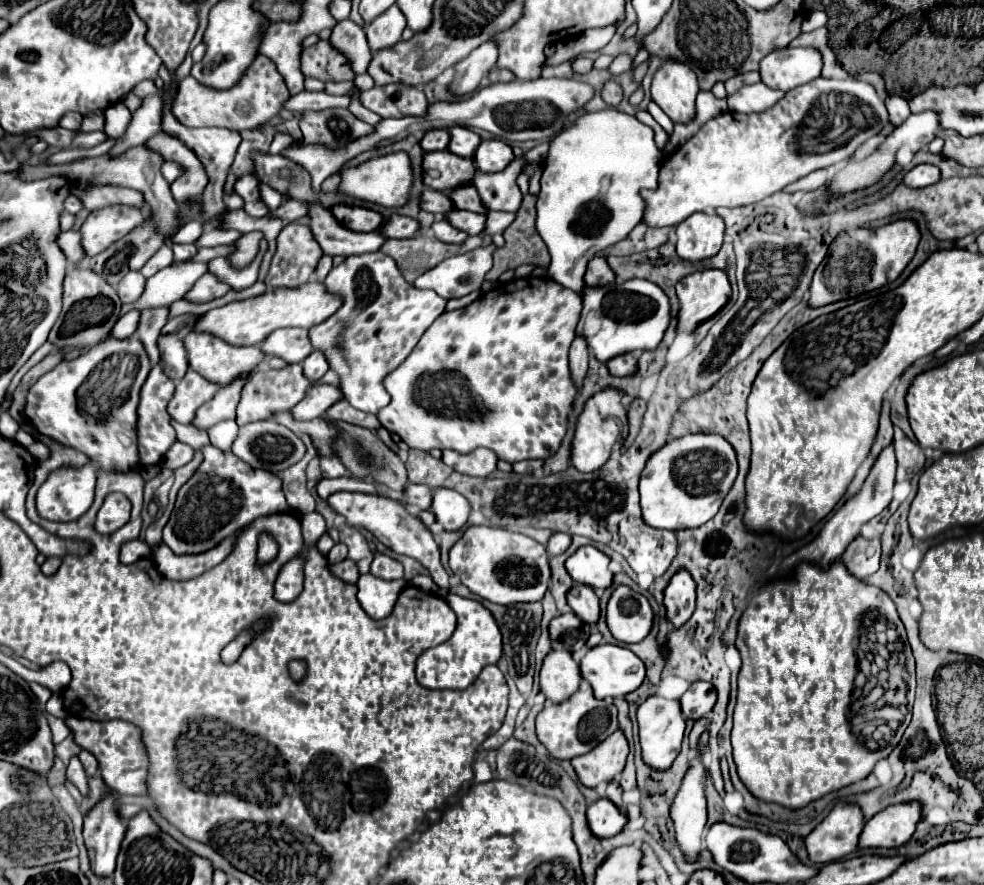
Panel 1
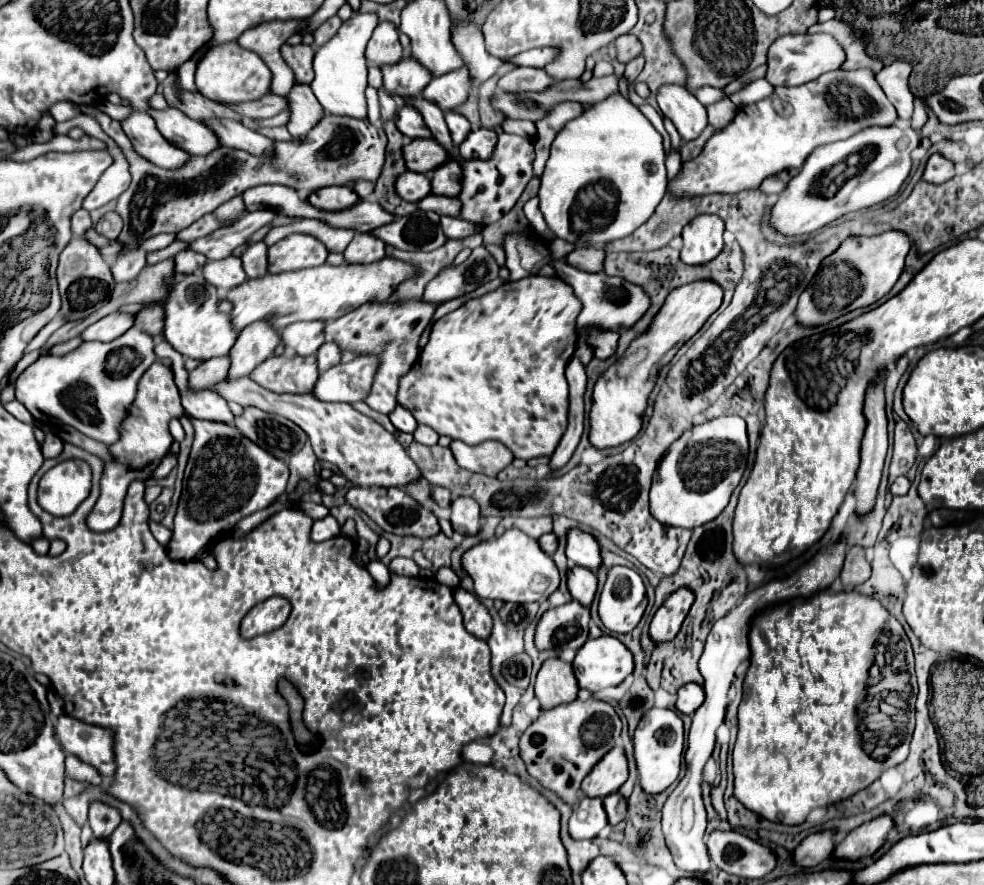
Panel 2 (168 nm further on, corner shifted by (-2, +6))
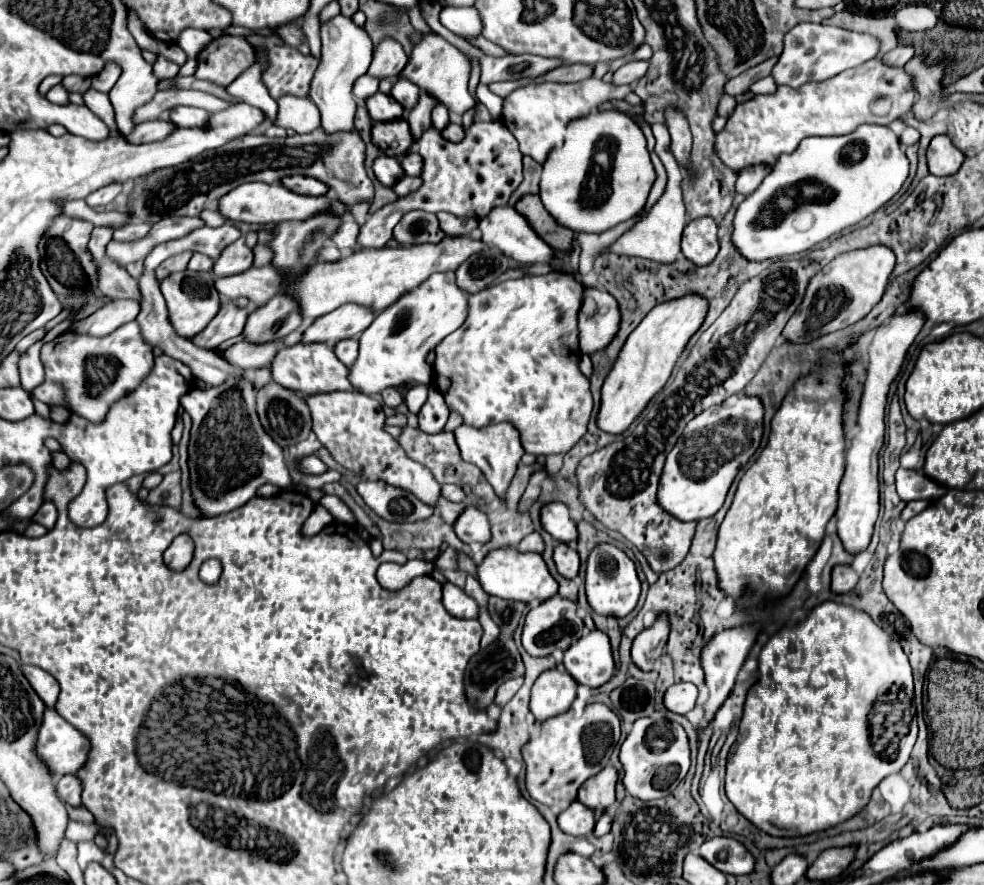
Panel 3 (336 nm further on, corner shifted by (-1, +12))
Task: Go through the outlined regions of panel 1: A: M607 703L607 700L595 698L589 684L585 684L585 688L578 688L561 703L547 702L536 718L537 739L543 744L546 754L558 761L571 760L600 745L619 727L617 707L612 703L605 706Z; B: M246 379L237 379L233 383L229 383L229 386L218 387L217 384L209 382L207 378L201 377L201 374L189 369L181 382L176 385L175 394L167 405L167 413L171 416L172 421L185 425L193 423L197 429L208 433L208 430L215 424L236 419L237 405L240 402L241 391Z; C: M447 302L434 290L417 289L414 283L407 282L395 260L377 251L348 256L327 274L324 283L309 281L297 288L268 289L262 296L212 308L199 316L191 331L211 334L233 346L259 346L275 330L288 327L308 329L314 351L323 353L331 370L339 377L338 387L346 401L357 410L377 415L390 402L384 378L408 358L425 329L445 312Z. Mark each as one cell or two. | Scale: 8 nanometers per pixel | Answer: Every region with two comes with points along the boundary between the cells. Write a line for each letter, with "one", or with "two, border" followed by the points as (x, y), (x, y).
A: one
B: two, border (218, 387), (213, 396), (196, 412), (192, 419), (193, 422)
C: two, border (324, 283), (324, 288), (340, 300), (340, 305), (324, 320), (308, 329)

